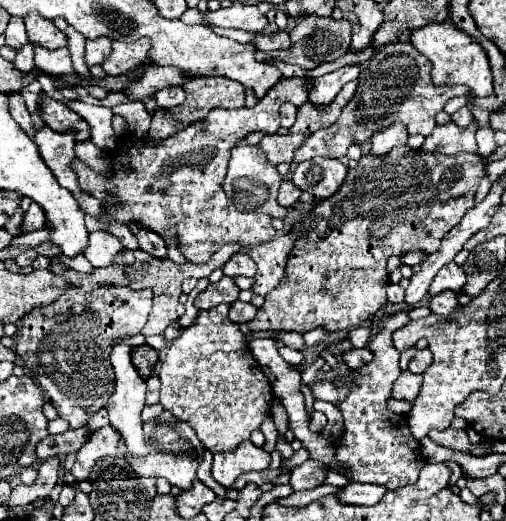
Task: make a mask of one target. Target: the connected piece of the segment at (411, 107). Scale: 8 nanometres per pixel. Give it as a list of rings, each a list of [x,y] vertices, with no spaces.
[[[411,43],[387,45],[383,51],[377,51],[373,59],[365,61],[359,75],[359,87],[355,97],[343,109],[339,121],[327,129],[319,129],[303,141],[297,149],[293,163],[303,163],[313,157],[345,157],[351,143],[363,145],[373,137],[375,131],[401,121],[407,125],[409,135],[429,135],[435,129],[435,115],[443,111],[443,105],[457,95],[469,95],[467,85],[455,87],[435,87],[431,85],[431,61],[423,57]]]

